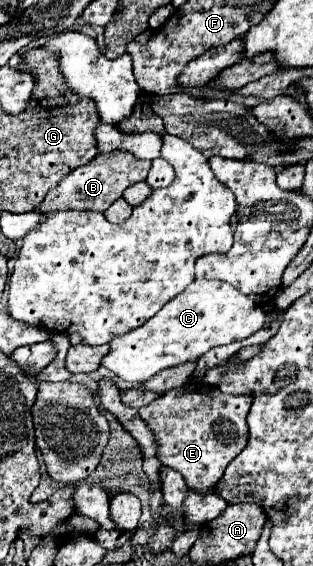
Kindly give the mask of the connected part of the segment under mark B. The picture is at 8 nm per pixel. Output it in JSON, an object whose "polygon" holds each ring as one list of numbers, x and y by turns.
{"polygon":[[114,150,112,154,98,154,90,164,76,168,76,172,70,172,56,188,48,192,44,202,40,204,40,212,58,212,58,210,94,210,94,212,106,212,112,202,116,202,122,192,134,184,146,180,150,170,150,160,138,160,130,152]]}

